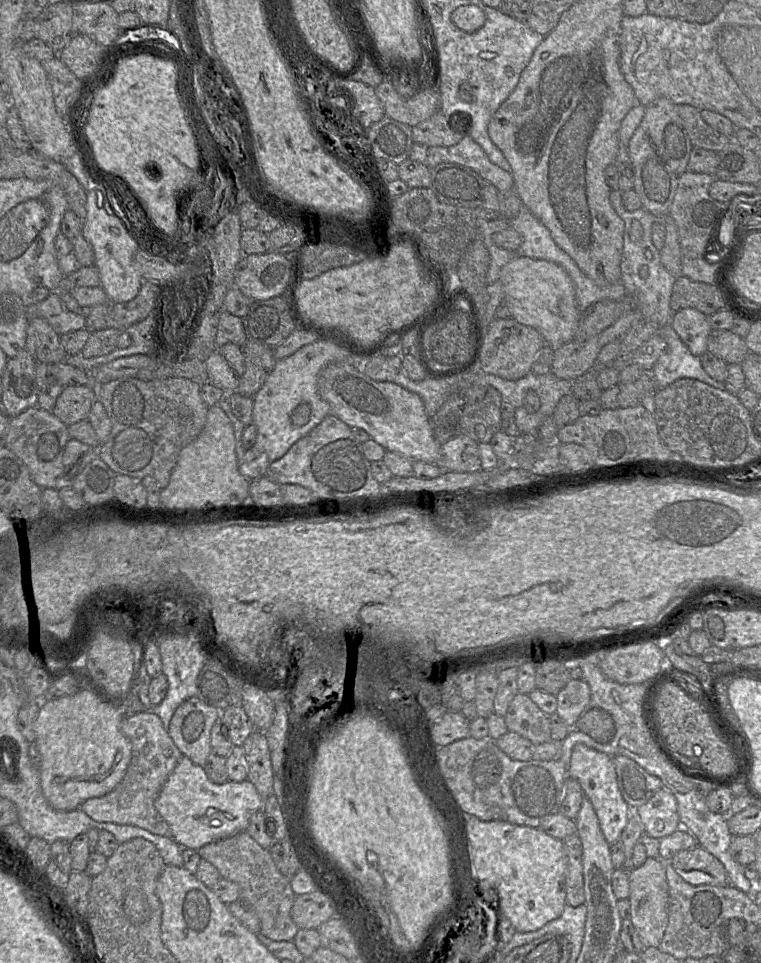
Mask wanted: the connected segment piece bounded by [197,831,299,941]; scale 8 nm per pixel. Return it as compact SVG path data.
M246 831L237 832L229 837L208 843L197 850L202 859L212 863L222 878L235 882L240 888L240 899L248 902L255 910L261 922L261 933L273 941L293 941L299 927L291 917L295 900L290 880L275 865L269 849L260 846Z

